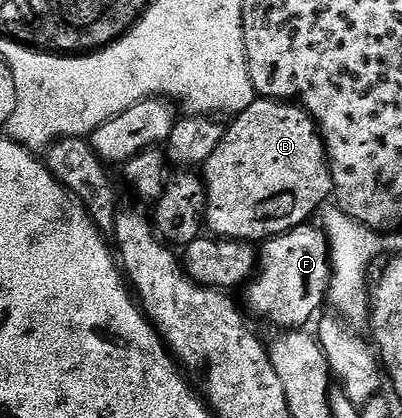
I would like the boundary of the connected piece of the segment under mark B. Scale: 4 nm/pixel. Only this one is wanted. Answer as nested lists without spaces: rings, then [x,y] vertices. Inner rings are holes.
[[[256,99],[223,130],[217,151],[201,166],[201,176],[207,184],[207,216],[205,225],[214,236],[234,241],[262,243],[268,237],[308,224],[311,217],[328,204],[331,192],[331,172],[327,166],[327,149],[319,137],[315,121],[298,104],[274,99]]]

